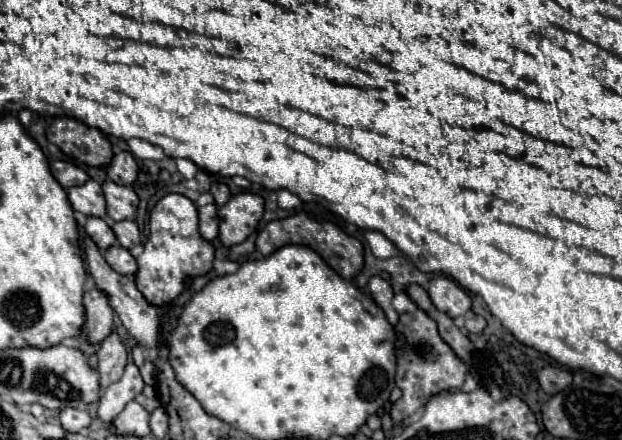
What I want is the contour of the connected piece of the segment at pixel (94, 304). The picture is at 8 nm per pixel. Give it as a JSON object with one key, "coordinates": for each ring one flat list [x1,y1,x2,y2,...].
{"coordinates":[[92,289,84,295,84,311,86,311,86,323,84,323,84,329,86,329,86,339,88,343,102,343,104,337,108,337,112,333,112,317,114,317,114,311,108,303,108,297,98,291,98,289]]}

